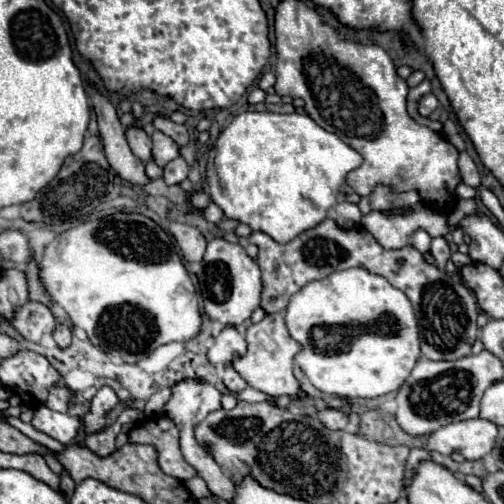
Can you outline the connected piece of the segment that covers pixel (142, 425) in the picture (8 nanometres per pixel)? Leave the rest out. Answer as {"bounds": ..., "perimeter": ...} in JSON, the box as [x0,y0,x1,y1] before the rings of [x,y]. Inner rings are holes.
{"bounds":[128,414,196,482],"perimeter":[[[160,414],[158,418],[156,416],[144,418],[128,432],[128,436],[130,436],[130,442],[156,446],[158,464],[166,474],[170,474],[182,482],[196,476],[196,470],[192,466],[188,466],[182,458],[176,426],[164,414]]]}

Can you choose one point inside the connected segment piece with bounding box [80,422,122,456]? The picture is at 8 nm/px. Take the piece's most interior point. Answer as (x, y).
(102, 443)

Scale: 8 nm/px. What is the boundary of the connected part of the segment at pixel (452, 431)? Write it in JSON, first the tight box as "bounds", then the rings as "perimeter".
{"bounds":[406,418,498,484],"perimeter":[[[484,418],[454,422],[454,424],[442,426],[440,430],[434,430],[426,438],[426,444],[422,448],[410,450],[408,464],[406,464],[406,484],[410,482],[418,462],[428,458],[430,452],[440,452],[444,456],[458,452],[466,460],[484,458],[494,448],[496,432],[498,432],[498,426]]]}

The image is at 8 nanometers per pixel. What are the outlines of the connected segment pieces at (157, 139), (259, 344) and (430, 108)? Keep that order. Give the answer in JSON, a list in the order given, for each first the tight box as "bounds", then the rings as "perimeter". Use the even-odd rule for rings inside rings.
[{"bounds":[152,130,178,168],"perimeter":[[[156,130],[152,134],[152,158],[154,158],[154,162],[160,168],[164,168],[176,156],[178,156],[178,144],[170,136]]]},{"bounds":[232,314,300,396],"perimeter":[[[266,314],[266,318],[262,322],[252,324],[248,328],[246,342],[248,342],[248,350],[244,356],[240,356],[232,362],[234,370],[254,390],[260,390],[268,396],[284,396],[284,394],[294,396],[298,392],[300,384],[292,374],[292,366],[294,366],[294,356],[300,350],[300,344],[296,340],[292,340],[292,336],[288,334],[284,316],[282,314]]]},{"bounds":[418,94,438,116],"perimeter":[[[428,94],[428,96],[424,96],[422,100],[420,100],[420,106],[418,106],[418,112],[422,114],[422,116],[430,116],[432,112],[434,112],[434,108],[438,106],[438,100],[436,100],[436,96],[434,94]]]}]

